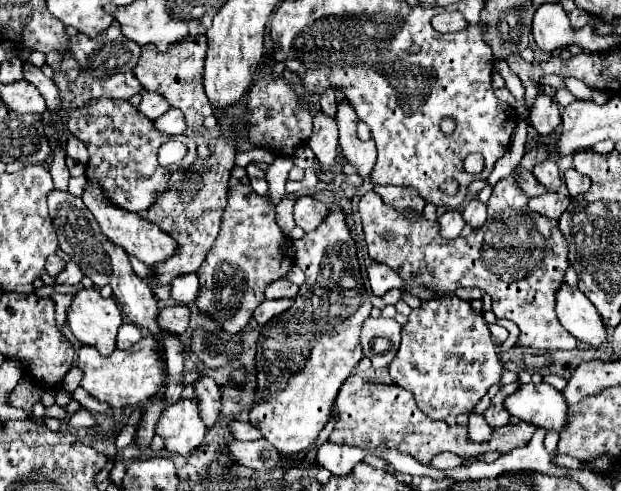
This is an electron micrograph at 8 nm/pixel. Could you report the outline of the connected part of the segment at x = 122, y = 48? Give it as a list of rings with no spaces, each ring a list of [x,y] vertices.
[[[115,28],[105,30],[97,38],[87,38],[85,34],[75,34],[69,38],[67,50],[79,64],[79,76],[73,82],[67,82],[67,78],[61,74],[61,56],[55,56],[55,50],[47,54],[47,64],[55,72],[53,80],[61,92],[61,102],[63,102],[65,112],[87,104],[91,98],[107,96],[107,98],[129,100],[131,96],[141,92],[141,84],[137,82],[137,78],[133,74],[133,68],[139,60],[141,48],[133,40],[123,38],[121,32],[115,32]]]

